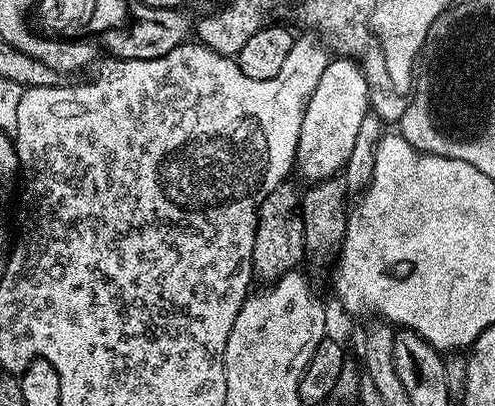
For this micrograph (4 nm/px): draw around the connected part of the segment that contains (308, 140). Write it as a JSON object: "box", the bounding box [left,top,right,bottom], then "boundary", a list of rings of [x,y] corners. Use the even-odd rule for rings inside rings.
{"box":[294,56,371,183],"boundary":[[[335,56],[324,75],[320,75],[320,83],[316,83],[300,123],[300,143],[294,156],[297,172],[302,172],[310,183],[341,174],[355,146],[360,123],[371,109],[370,85],[362,74],[361,64]]]}

